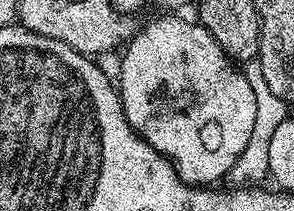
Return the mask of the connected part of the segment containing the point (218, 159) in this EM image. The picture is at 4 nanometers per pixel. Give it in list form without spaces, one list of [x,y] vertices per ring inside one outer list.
[[[156,19],[139,28],[136,34],[128,40],[123,48],[124,56],[120,59],[120,83],[118,79],[118,90],[120,93],[120,104],[124,107],[126,121],[132,130],[140,136],[144,142],[149,143],[160,155],[172,161],[180,178],[189,185],[212,185],[215,179],[220,179],[231,172],[232,167],[238,161],[242,149],[246,149],[246,141],[250,139],[250,133],[254,129],[254,113],[256,112],[256,98],[254,89],[250,89],[250,81],[247,74],[233,60],[224,54],[224,50],[214,41],[214,37],[198,21],[187,23],[184,19]]]

